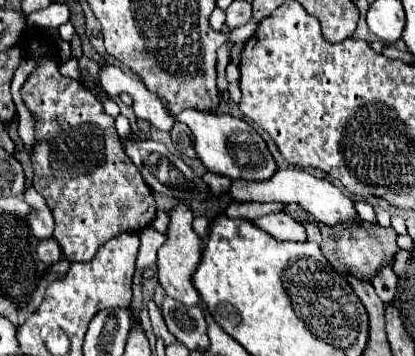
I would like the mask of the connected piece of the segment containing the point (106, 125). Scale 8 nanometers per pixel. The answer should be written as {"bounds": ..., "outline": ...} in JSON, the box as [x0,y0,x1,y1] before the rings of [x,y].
{"bounds":[22,34,156,262],"outline":[[[30,34],[24,36],[28,44],[28,54],[38,60],[38,68],[28,76],[22,86],[22,100],[34,118],[36,144],[32,148],[30,160],[34,166],[34,188],[48,202],[48,208],[54,214],[54,238],[58,240],[64,258],[70,262],[90,262],[98,248],[110,238],[122,232],[140,232],[150,226],[156,216],[154,196],[144,182],[138,168],[124,154],[120,138],[114,128],[114,118],[108,116],[96,96],[84,88],[82,82],[64,78],[58,70],[54,48]]]}

